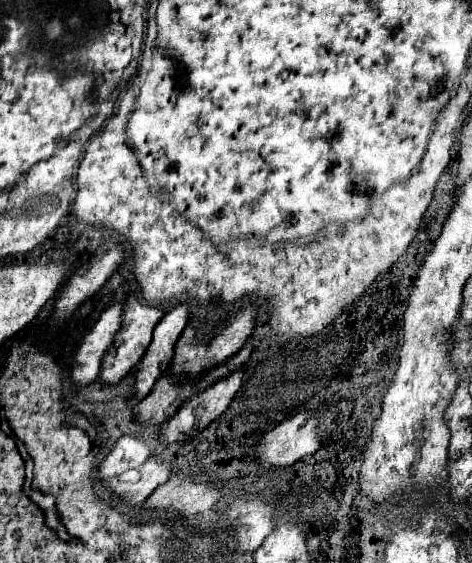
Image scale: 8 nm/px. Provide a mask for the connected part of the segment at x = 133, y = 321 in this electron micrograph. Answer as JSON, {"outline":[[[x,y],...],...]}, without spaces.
{"outline":[[[135,300],[125,302],[125,314],[123,314],[123,326],[119,330],[119,336],[115,336],[115,346],[107,352],[107,358],[103,358],[103,368],[101,368],[101,380],[103,384],[115,384],[121,378],[127,376],[127,372],[141,360],[145,354],[149,342],[151,342],[151,332],[157,326],[157,322],[163,318],[163,310],[155,306],[145,306]]]}

